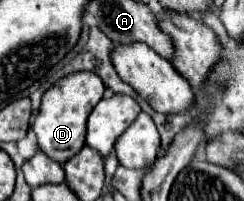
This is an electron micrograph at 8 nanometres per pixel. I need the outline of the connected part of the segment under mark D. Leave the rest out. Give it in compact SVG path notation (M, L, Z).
M94 72L68 74L68 76L60 78L52 88L46 90L32 128L38 138L40 150L48 158L64 164L66 160L70 160L70 156L80 152L80 148L84 146L88 114L102 100L102 94L104 94L104 84Z

